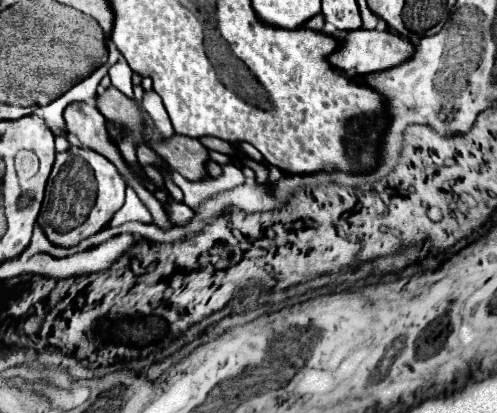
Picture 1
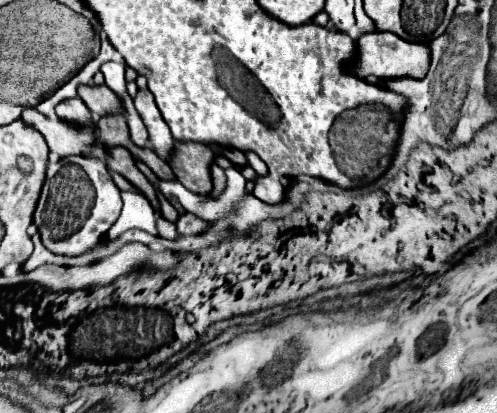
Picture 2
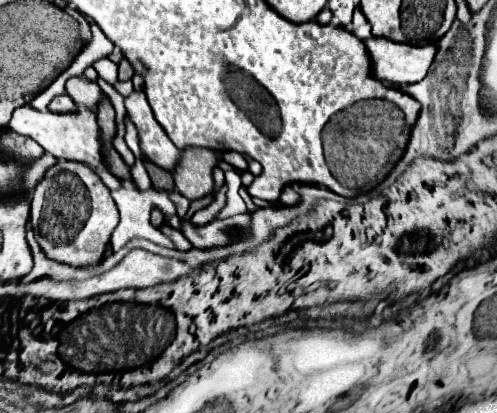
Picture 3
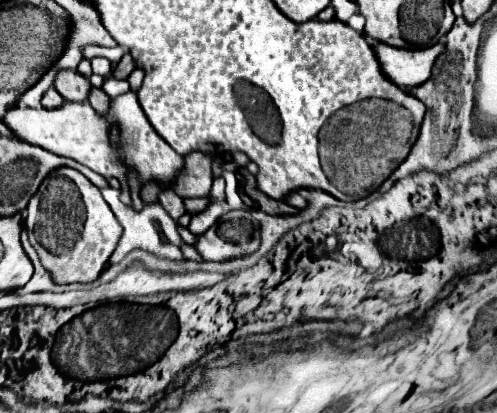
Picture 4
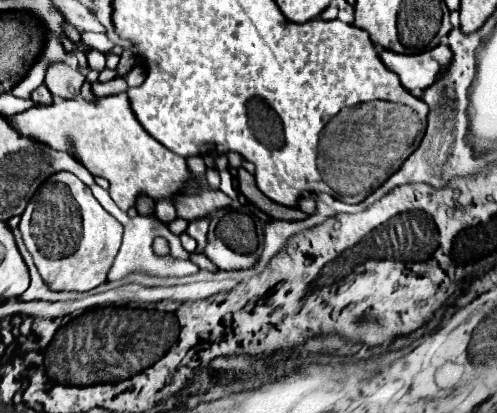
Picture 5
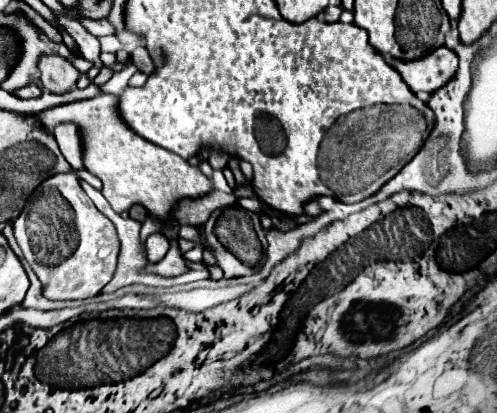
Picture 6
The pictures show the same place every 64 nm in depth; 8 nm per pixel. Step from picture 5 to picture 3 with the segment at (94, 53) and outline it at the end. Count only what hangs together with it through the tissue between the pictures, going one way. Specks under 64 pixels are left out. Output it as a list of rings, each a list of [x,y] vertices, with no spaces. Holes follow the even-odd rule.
[[[100,58],[94,62],[94,70],[98,72],[100,78],[104,78],[108,84],[114,84],[118,80],[118,66],[108,60],[108,58]]]

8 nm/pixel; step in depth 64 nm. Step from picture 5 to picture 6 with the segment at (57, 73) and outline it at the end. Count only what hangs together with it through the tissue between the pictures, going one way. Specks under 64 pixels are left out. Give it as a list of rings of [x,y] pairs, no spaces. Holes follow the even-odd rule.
[[[42,54],[38,60],[38,70],[42,86],[54,94],[64,94],[74,88],[80,76],[72,62],[58,54]]]

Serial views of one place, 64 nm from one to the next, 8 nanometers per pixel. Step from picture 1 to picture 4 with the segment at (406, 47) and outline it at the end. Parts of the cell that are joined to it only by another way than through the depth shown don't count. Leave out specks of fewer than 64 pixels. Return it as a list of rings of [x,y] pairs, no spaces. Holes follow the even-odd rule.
[[[386,44],[374,46],[384,74],[394,80],[400,88],[414,90],[422,86],[430,74],[436,58],[444,52],[442,44],[434,44],[424,50],[402,50]]]

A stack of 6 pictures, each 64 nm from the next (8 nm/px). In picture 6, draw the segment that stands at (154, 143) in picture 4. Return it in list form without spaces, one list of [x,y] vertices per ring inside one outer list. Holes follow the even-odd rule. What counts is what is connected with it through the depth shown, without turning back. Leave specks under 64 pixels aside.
[[[98,94],[90,100],[56,106],[36,114],[36,118],[50,132],[60,122],[74,122],[80,124],[80,128],[88,128],[88,152],[84,154],[84,168],[102,180],[100,192],[114,212],[140,204],[148,216],[166,222],[170,220],[170,212],[180,200],[202,198],[212,190],[212,180],[204,176],[200,168],[190,166],[174,152],[168,152],[156,144],[148,144],[134,132],[128,132],[128,128],[120,124],[120,116],[116,116],[116,96],[112,94]]]

